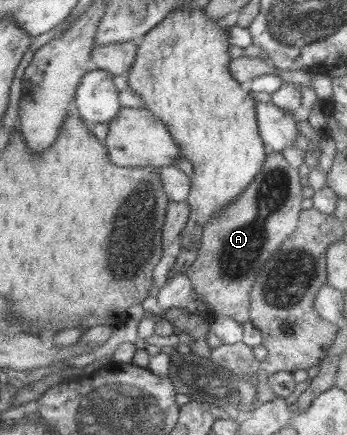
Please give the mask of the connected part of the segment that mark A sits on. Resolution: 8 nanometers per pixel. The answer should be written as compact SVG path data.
M276 151L268 152L265 156L260 172L254 176L254 180L241 192L236 200L227 204L219 214L213 216L201 230L201 242L198 254L192 265L184 271L192 286L199 296L198 300L206 308L206 321L216 316L227 316L236 320L238 324L249 321L248 291L252 288L252 282L262 268L264 260L268 260L280 247L298 224L300 201L303 199L300 178L296 167L289 165Z

